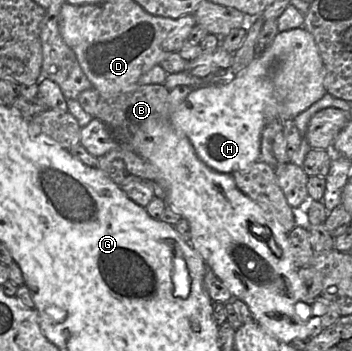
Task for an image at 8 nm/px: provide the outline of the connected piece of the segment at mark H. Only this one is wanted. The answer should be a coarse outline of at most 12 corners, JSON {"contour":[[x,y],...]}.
{"contour":[[304,28],[169,115],[209,168],[259,160],[263,128],[326,93]]}

